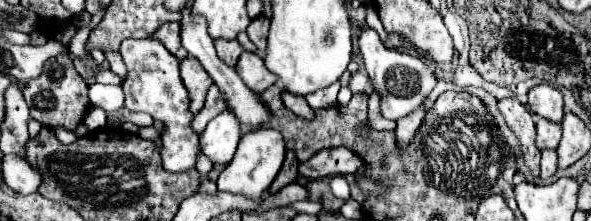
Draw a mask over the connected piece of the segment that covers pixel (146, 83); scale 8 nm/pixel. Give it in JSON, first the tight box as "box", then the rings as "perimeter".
{"box":[120,38,200,172],"perimeter":[[[154,38],[144,40],[124,40],[120,46],[120,54],[126,64],[126,80],[122,82],[126,102],[124,106],[132,112],[146,112],[154,120],[160,120],[164,124],[162,132],[162,164],[168,172],[188,172],[196,166],[196,158],[200,154],[198,134],[192,132],[190,122],[194,114],[188,108],[188,92],[180,80],[178,72],[178,58],[172,56],[162,42]]]}

